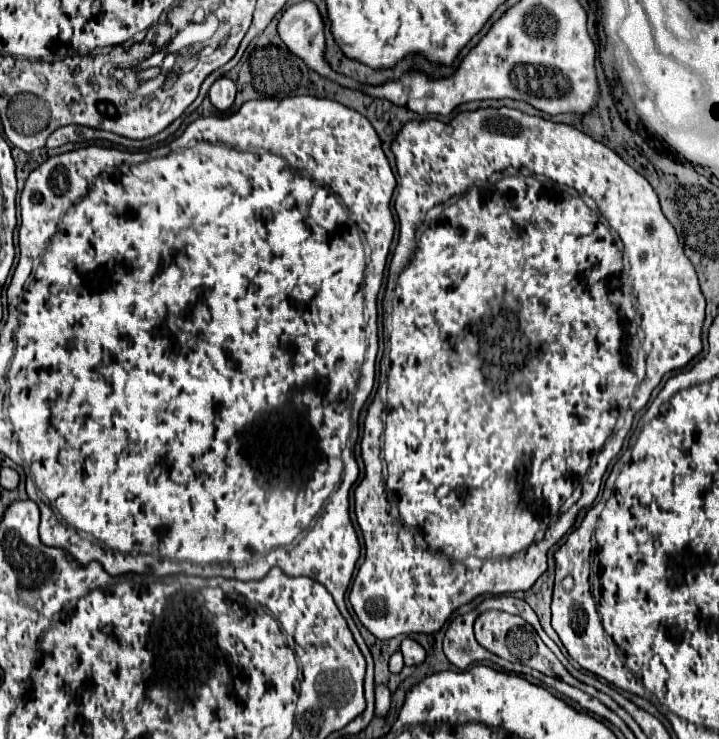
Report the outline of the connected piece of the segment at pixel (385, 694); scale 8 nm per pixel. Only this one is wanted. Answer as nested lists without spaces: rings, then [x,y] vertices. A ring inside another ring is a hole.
[[[376,686],[376,710],[374,714],[384,718],[388,714],[388,708],[390,708],[390,692],[386,686]]]

